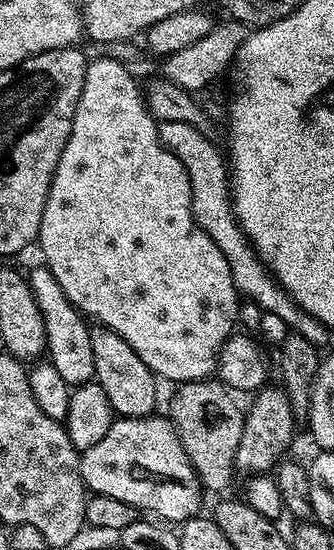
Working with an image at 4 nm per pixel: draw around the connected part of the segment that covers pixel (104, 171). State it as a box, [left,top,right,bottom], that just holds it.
[37,57,240,383]

